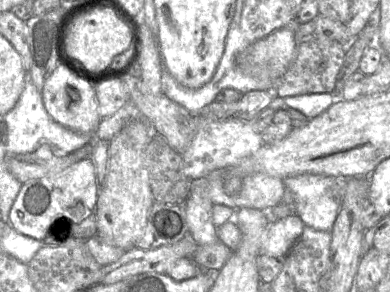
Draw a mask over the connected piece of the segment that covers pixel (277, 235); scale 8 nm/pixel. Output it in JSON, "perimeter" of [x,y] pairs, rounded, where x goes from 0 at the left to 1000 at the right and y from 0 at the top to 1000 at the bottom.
{"perimeter":[[[744,736],[695,760],[677,791],[669,870],[726,880],[738,870],[779,788],[779,764],[764,736]]]}

